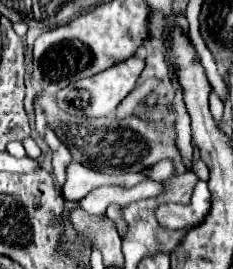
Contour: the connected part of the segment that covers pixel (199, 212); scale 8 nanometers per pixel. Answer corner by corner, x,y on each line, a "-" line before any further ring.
198,182
192,194
192,202
188,204
160,204
154,210
158,216
158,224
162,228
170,230
186,230
186,228
196,228
202,224
202,218
208,216
210,212
210,192
206,182

